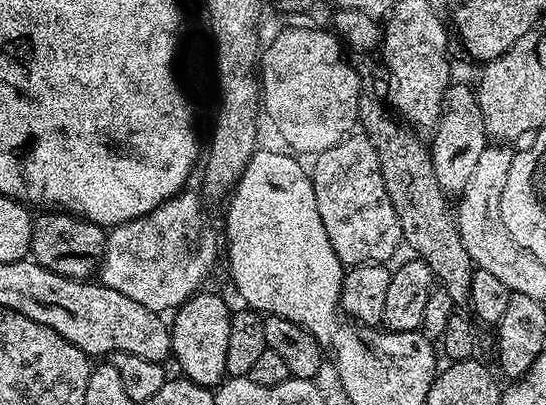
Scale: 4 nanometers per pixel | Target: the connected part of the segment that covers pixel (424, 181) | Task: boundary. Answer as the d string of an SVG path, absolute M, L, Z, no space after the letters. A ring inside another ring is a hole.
M362 96L357 105L357 122L371 144L375 144L379 168L383 172L384 188L391 197L392 207L400 220L402 241L407 248L409 246L413 250L411 252L416 257L427 263L453 304L459 308L463 308L463 305L466 307L475 267L462 244L456 217L450 207L449 210L447 208L447 196L435 176L432 153L427 149L426 143L424 146L413 135L416 133L408 125L394 117L390 107L382 99L381 102L377 98Z

